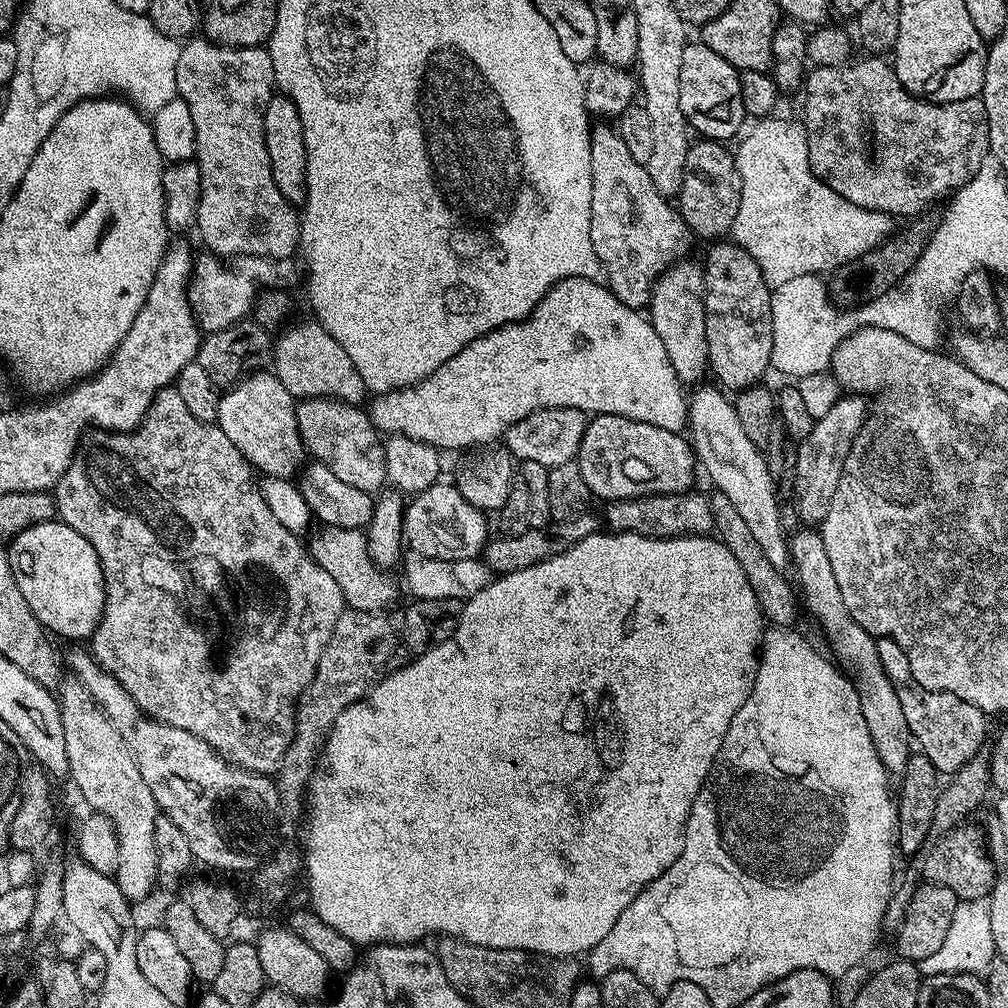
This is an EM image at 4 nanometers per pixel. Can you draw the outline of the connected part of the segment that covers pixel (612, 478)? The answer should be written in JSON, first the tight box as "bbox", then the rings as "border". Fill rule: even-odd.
{"bbox":[575,414,698,502],"border":[[[596,414],[589,419],[575,463],[580,465],[582,478],[586,478],[586,486],[590,486],[593,497],[601,496],[601,501],[604,502],[686,492],[693,487],[692,479],[695,478],[696,472],[698,476],[696,453],[692,451],[691,443],[683,435],[667,432],[646,422],[634,422],[630,418],[621,416]]]}

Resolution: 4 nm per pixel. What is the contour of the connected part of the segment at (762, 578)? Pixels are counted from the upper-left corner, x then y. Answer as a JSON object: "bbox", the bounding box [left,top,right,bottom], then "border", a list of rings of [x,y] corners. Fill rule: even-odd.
{"bbox":[710,491,798,626],"border":[[[713,491],[710,499],[715,539],[721,540],[726,546],[726,550],[730,550],[730,554],[734,554],[734,558],[738,558],[738,562],[742,566],[742,574],[746,574],[746,582],[750,582],[750,590],[754,590],[754,594],[758,598],[760,611],[764,613],[765,621],[772,626],[791,625],[792,619],[796,616],[796,600],[798,604],[798,596],[793,585],[792,588],[788,585],[781,569],[770,566],[770,560],[766,558],[766,554],[762,554],[762,546],[758,546],[754,534],[746,527],[746,521],[738,515],[738,509],[731,504],[730,498],[726,498],[726,494]]]}

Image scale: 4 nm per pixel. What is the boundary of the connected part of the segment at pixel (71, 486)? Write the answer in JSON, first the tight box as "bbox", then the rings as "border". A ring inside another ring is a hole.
{"bbox":[54,386,346,776],"border":[[[169,386],[157,394],[150,406],[150,410],[145,414],[144,420],[134,431],[89,431],[83,437],[80,447],[76,449],[76,453],[72,455],[72,464],[62,474],[59,482],[56,483],[54,495],[59,519],[63,523],[69,524],[74,530],[78,530],[78,534],[82,534],[82,538],[86,538],[90,542],[90,546],[94,546],[94,550],[98,554],[98,562],[102,566],[102,574],[104,575],[104,613],[94,630],[94,634],[90,637],[90,651],[96,657],[97,662],[110,672],[114,678],[118,678],[118,682],[126,690],[126,694],[130,694],[130,698],[134,698],[134,702],[138,702],[138,706],[143,710],[145,716],[154,720],[161,720],[170,726],[178,726],[178,730],[190,730],[190,734],[202,738],[202,742],[210,745],[223,760],[229,760],[232,764],[239,764],[247,772],[261,772],[264,776],[272,776],[279,772],[282,758],[292,741],[292,735],[296,729],[296,705],[300,697],[303,696],[304,691],[312,685],[316,667],[326,650],[326,642],[330,642],[330,634],[334,634],[334,622],[338,622],[338,618],[344,613],[346,605],[342,590],[338,590],[338,582],[334,582],[334,578],[330,578],[330,574],[326,574],[326,570],[322,570],[322,566],[318,566],[318,562],[312,560],[308,554],[307,547],[302,543],[301,537],[297,533],[286,530],[286,526],[282,526],[282,522],[278,522],[278,518],[274,518],[273,511],[270,510],[270,506],[266,506],[266,502],[262,498],[259,483],[255,479],[252,481],[252,476],[254,477],[252,465],[238,450],[238,446],[234,446],[234,442],[230,442],[230,438],[226,438],[226,434],[222,434],[219,424],[194,418],[194,414],[190,414],[190,409],[187,408],[186,402],[182,402],[182,394],[178,394],[175,386]]]}

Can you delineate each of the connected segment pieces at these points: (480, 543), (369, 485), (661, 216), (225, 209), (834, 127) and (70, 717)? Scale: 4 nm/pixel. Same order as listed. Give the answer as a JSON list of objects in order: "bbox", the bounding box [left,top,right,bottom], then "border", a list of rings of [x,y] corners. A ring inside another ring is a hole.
[{"bbox":[403,483,490,560],"border":[[[444,483],[431,484],[426,491],[415,493],[407,501],[404,510],[403,539],[407,547],[412,547],[411,551],[418,556],[435,560],[477,559],[490,539],[489,517],[481,509],[466,502],[455,483]]]},{"bbox":[296,398,388,494],"border":[[[324,398],[302,400],[296,405],[296,421],[307,455],[313,461],[326,465],[330,474],[349,486],[373,494],[385,487],[388,471],[384,440],[372,425],[371,415],[363,407]]]},{"bbox":[590,122,694,310],"border":[[[600,122],[591,129],[590,135],[590,174],[592,175],[592,193],[590,194],[590,243],[602,269],[607,288],[618,298],[620,304],[640,310],[650,299],[652,286],[671,264],[677,263],[689,255],[694,237],[684,224],[679,211],[672,208],[669,199],[654,186],[647,167],[636,161],[632,148],[611,128],[611,123]]]},{"bbox":[176,38,300,258],"border":[[[207,38],[196,39],[189,39],[181,47],[176,75],[179,99],[190,106],[190,115],[194,118],[194,159],[202,174],[202,198],[198,202],[195,227],[200,228],[200,236],[208,247],[205,249],[221,258],[291,257],[292,251],[300,248],[300,216],[294,205],[282,198],[282,190],[274,186],[274,174],[270,174],[270,154],[266,154],[264,115],[276,88],[274,66],[267,47],[231,48],[215,44]]]},{"bbox":[802,58,990,218],"border":[[[884,58],[857,59],[847,66],[813,67],[804,77],[804,116],[802,123],[809,142],[809,164],[814,174],[837,191],[847,202],[866,210],[887,212],[893,218],[916,218],[931,204],[947,201],[959,188],[966,186],[990,154],[988,119],[983,99],[966,98],[949,104],[934,104],[912,96],[902,85],[895,67]],[[868,119],[876,153],[872,160],[864,157],[864,136],[860,127]]]},{"bbox":[58,674,158,902],"border":[[[68,674],[58,685],[58,703],[62,718],[62,734],[66,734],[66,758],[68,759],[68,776],[76,783],[80,796],[89,804],[89,809],[108,816],[118,834],[118,870],[115,882],[122,890],[122,894],[130,902],[144,900],[157,887],[158,881],[158,850],[154,850],[154,822],[158,809],[154,802],[154,794],[150,794],[150,786],[142,782],[142,774],[138,774],[138,766],[132,757],[132,751],[126,746],[122,734],[114,730],[110,718],[106,718],[104,711],[94,702],[90,690],[82,686],[82,682],[75,676]]]}]

